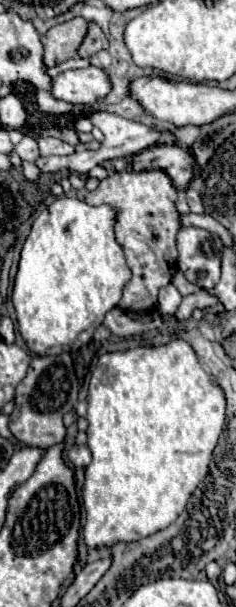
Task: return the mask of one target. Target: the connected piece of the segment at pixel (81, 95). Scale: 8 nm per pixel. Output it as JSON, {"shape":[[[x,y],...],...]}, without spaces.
{"shape":[[[99,67],[71,69],[53,79],[53,97],[73,105],[93,105],[111,91],[109,75]]]}

